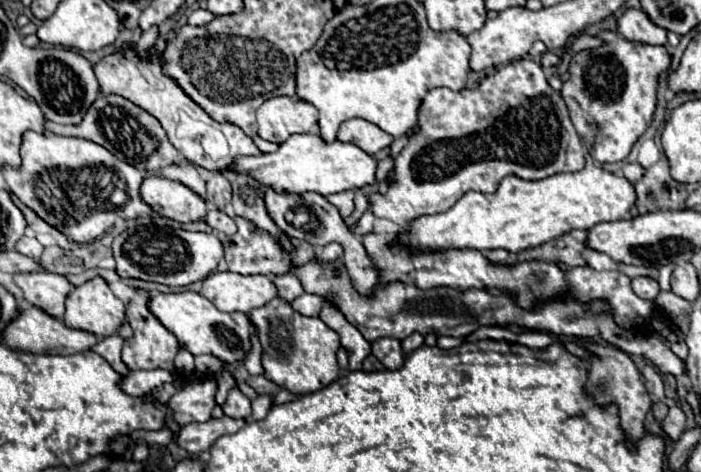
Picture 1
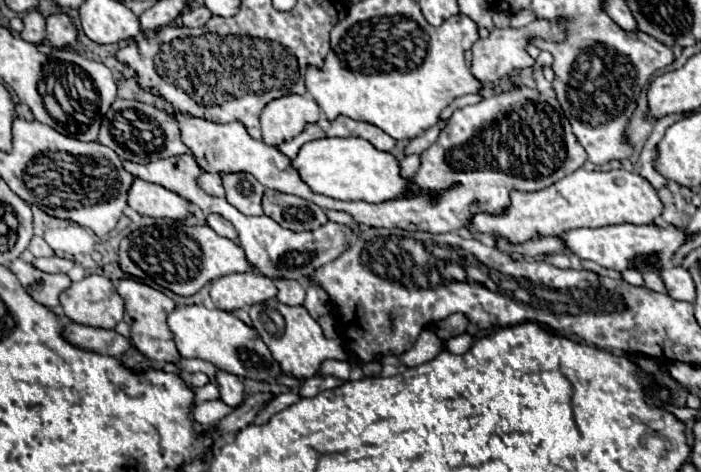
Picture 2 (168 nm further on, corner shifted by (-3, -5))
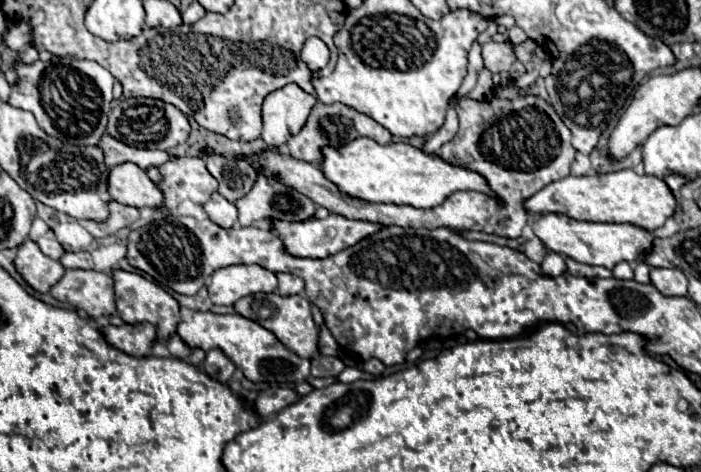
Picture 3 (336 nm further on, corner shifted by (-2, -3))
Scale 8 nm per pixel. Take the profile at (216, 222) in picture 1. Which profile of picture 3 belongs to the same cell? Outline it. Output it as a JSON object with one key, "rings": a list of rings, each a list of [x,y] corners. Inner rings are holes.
{"rings":[[[214,192],[210,196],[210,200],[206,202],[204,206],[208,218],[212,222],[216,222],[218,226],[222,228],[232,228],[234,222],[238,220],[238,212],[236,212],[236,206],[232,202],[228,202],[220,192]]]}

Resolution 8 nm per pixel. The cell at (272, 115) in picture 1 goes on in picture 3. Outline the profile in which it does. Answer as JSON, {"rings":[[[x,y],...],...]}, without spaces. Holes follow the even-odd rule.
{"rings":[[[286,84],[270,92],[262,104],[264,130],[262,140],[272,146],[282,146],[290,136],[300,132],[316,104],[316,96],[304,92],[298,84]]]}

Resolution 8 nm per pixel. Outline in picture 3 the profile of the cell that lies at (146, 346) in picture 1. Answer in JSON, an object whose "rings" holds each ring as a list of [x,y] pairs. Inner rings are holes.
{"rings":[[[116,270],[114,272],[114,290],[116,290],[116,310],[118,316],[126,324],[136,324],[136,322],[150,322],[156,326],[158,332],[158,342],[164,342],[170,334],[176,332],[176,326],[180,322],[180,312],[178,312],[178,302],[158,284],[146,280],[144,276],[136,272],[126,272],[126,270]]]}

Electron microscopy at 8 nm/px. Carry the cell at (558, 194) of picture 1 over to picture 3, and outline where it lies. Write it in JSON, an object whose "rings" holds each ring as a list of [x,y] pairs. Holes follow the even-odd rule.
{"rings":[[[620,170],[596,176],[566,176],[558,182],[548,184],[532,198],[524,202],[526,210],[538,214],[566,214],[574,220],[590,222],[624,222],[634,224],[646,232],[654,232],[678,212],[678,200],[674,198],[668,184],[658,176],[638,176],[634,170]]]}

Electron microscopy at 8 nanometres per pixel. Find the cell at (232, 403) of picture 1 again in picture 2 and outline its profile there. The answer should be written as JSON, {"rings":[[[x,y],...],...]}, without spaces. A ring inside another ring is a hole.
{"rings":[[[219,370],[217,372],[217,386],[219,386],[219,392],[221,392],[221,400],[227,406],[231,406],[231,408],[241,406],[245,392],[243,392],[243,382],[237,376]]]}

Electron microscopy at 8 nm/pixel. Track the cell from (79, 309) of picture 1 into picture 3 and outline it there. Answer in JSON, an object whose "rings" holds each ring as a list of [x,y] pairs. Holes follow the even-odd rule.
{"rings":[[[66,270],[50,288],[50,294],[60,302],[68,302],[76,310],[84,310],[94,320],[116,312],[112,276],[98,270]]]}

